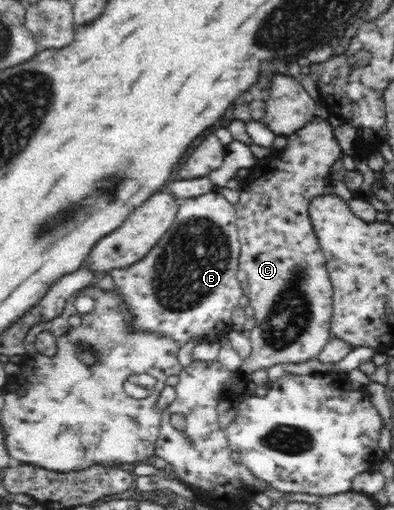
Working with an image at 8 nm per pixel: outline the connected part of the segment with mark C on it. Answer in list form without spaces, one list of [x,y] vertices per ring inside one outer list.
[[[315,117],[310,123],[307,123],[304,127],[297,129],[294,133],[287,136],[287,146],[283,149],[282,155],[279,157],[265,157],[258,160],[253,165],[254,171],[250,171],[250,179],[246,179],[246,183],[240,187],[240,196],[236,204],[237,208],[237,230],[239,242],[241,245],[240,255],[238,258],[238,271],[237,278],[241,288],[243,289],[243,295],[248,298],[248,304],[254,311],[254,321],[256,325],[250,331],[250,342],[252,342],[252,351],[248,358],[242,359],[242,366],[236,371],[237,377],[226,385],[226,388],[236,391],[236,387],[241,384],[244,385],[250,381],[251,375],[261,369],[270,369],[274,365],[282,365],[282,363],[305,363],[318,357],[318,353],[322,352],[322,349],[326,346],[326,343],[330,341],[331,321],[333,319],[333,285],[329,278],[329,272],[325,264],[325,257],[322,248],[317,240],[317,235],[313,230],[311,219],[309,218],[308,206],[310,200],[313,197],[322,195],[325,193],[325,188],[330,183],[330,168],[340,157],[343,152],[341,151],[338,140],[334,137],[332,132],[333,127],[330,125],[329,120],[323,120],[320,117]]]

